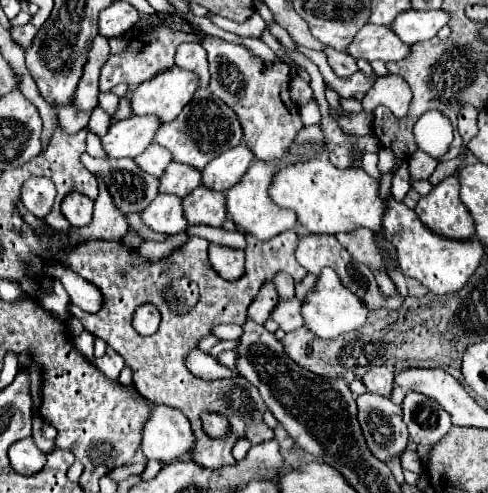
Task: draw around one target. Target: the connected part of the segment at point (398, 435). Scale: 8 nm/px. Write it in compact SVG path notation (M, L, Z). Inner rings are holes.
M371 392L361 394L357 404L359 424L371 454L381 462L389 462L393 456L401 456L409 442L401 406L393 404L385 396Z

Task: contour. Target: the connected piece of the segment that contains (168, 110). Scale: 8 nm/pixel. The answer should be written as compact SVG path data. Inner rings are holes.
M173 66L155 78L139 84L131 94L131 110L137 116L155 114L159 122L171 122L179 116L183 106L193 98L197 78L187 70Z

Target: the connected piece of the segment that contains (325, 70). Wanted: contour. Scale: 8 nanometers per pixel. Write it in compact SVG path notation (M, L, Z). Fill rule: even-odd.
M296 44L296 50L307 56L317 67L326 84L331 86L341 97L348 98L357 93L366 94L372 84L369 78L358 70L349 78L340 78L334 74L331 67L328 65L327 57L324 53L314 51L306 47Z

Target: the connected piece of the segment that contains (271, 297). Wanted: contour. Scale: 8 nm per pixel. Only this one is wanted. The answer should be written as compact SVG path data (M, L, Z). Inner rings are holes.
M265 282L265 286L261 286L259 294L255 296L253 304L249 306L247 316L253 318L255 322L263 324L271 316L275 306L277 306L277 290L275 290L273 282Z

